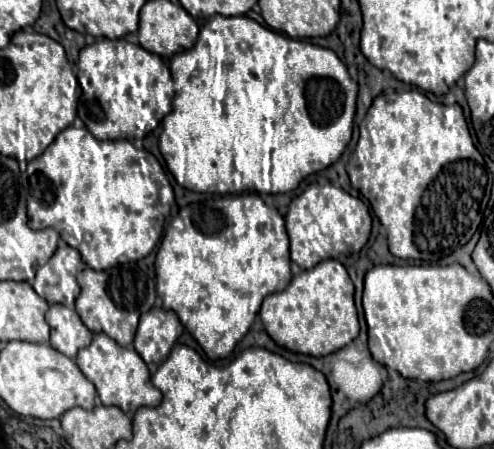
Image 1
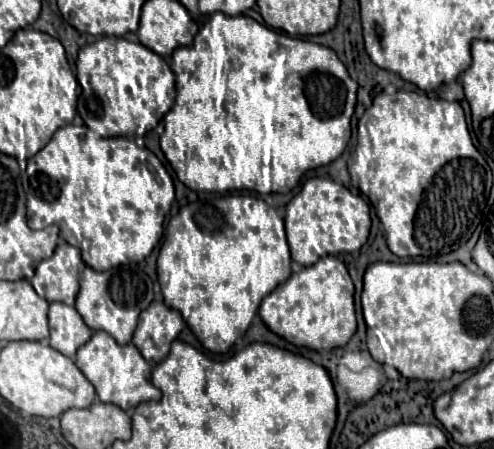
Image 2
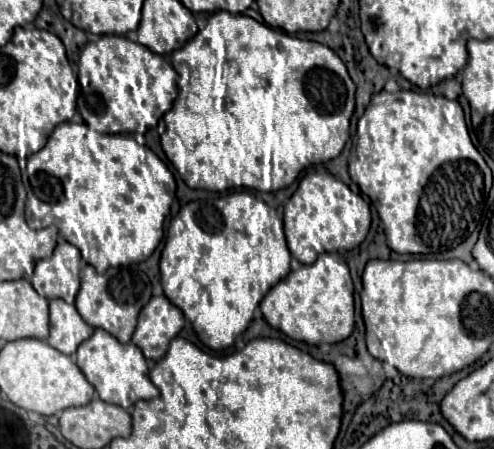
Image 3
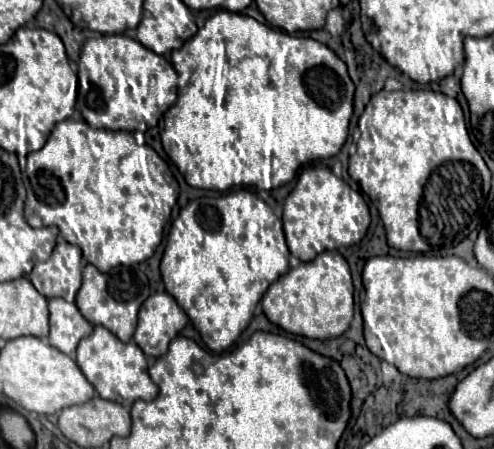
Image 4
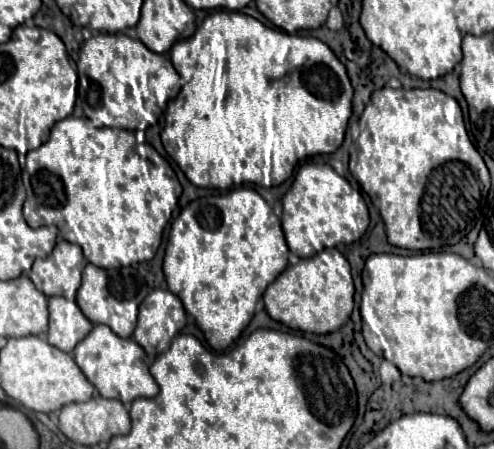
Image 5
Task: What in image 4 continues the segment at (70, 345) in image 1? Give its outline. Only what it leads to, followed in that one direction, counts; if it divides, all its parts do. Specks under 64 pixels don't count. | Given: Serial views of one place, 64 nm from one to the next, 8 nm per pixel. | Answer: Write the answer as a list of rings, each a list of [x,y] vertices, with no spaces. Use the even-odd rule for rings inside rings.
[[[50,298],[48,308],[50,308],[48,342],[64,354],[74,354],[78,342],[84,336],[90,336],[94,326],[80,314],[76,304],[72,302]]]

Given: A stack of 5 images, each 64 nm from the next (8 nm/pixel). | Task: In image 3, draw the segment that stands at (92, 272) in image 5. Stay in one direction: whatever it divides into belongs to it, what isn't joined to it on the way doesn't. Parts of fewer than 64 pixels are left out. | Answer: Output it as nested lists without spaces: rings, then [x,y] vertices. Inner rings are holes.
[[[86,266],[82,270],[82,286],[76,296],[76,308],[90,326],[112,332],[112,336],[116,336],[120,342],[130,342],[132,332],[136,328],[138,312],[150,300],[150,296],[152,296],[152,288],[146,274],[144,278],[140,278],[130,268],[122,268],[122,270],[112,268],[106,274],[98,274],[92,266]]]

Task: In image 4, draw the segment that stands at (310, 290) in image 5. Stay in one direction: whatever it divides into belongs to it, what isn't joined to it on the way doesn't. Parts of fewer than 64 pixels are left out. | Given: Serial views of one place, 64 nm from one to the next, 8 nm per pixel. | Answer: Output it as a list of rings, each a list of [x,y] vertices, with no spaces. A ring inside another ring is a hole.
[[[336,250],[322,252],[314,260],[290,268],[284,276],[270,284],[268,292],[262,298],[262,308],[270,322],[278,324],[290,334],[318,340],[334,338],[346,332],[352,320],[352,306],[354,286],[350,278],[350,268],[342,254]]]

